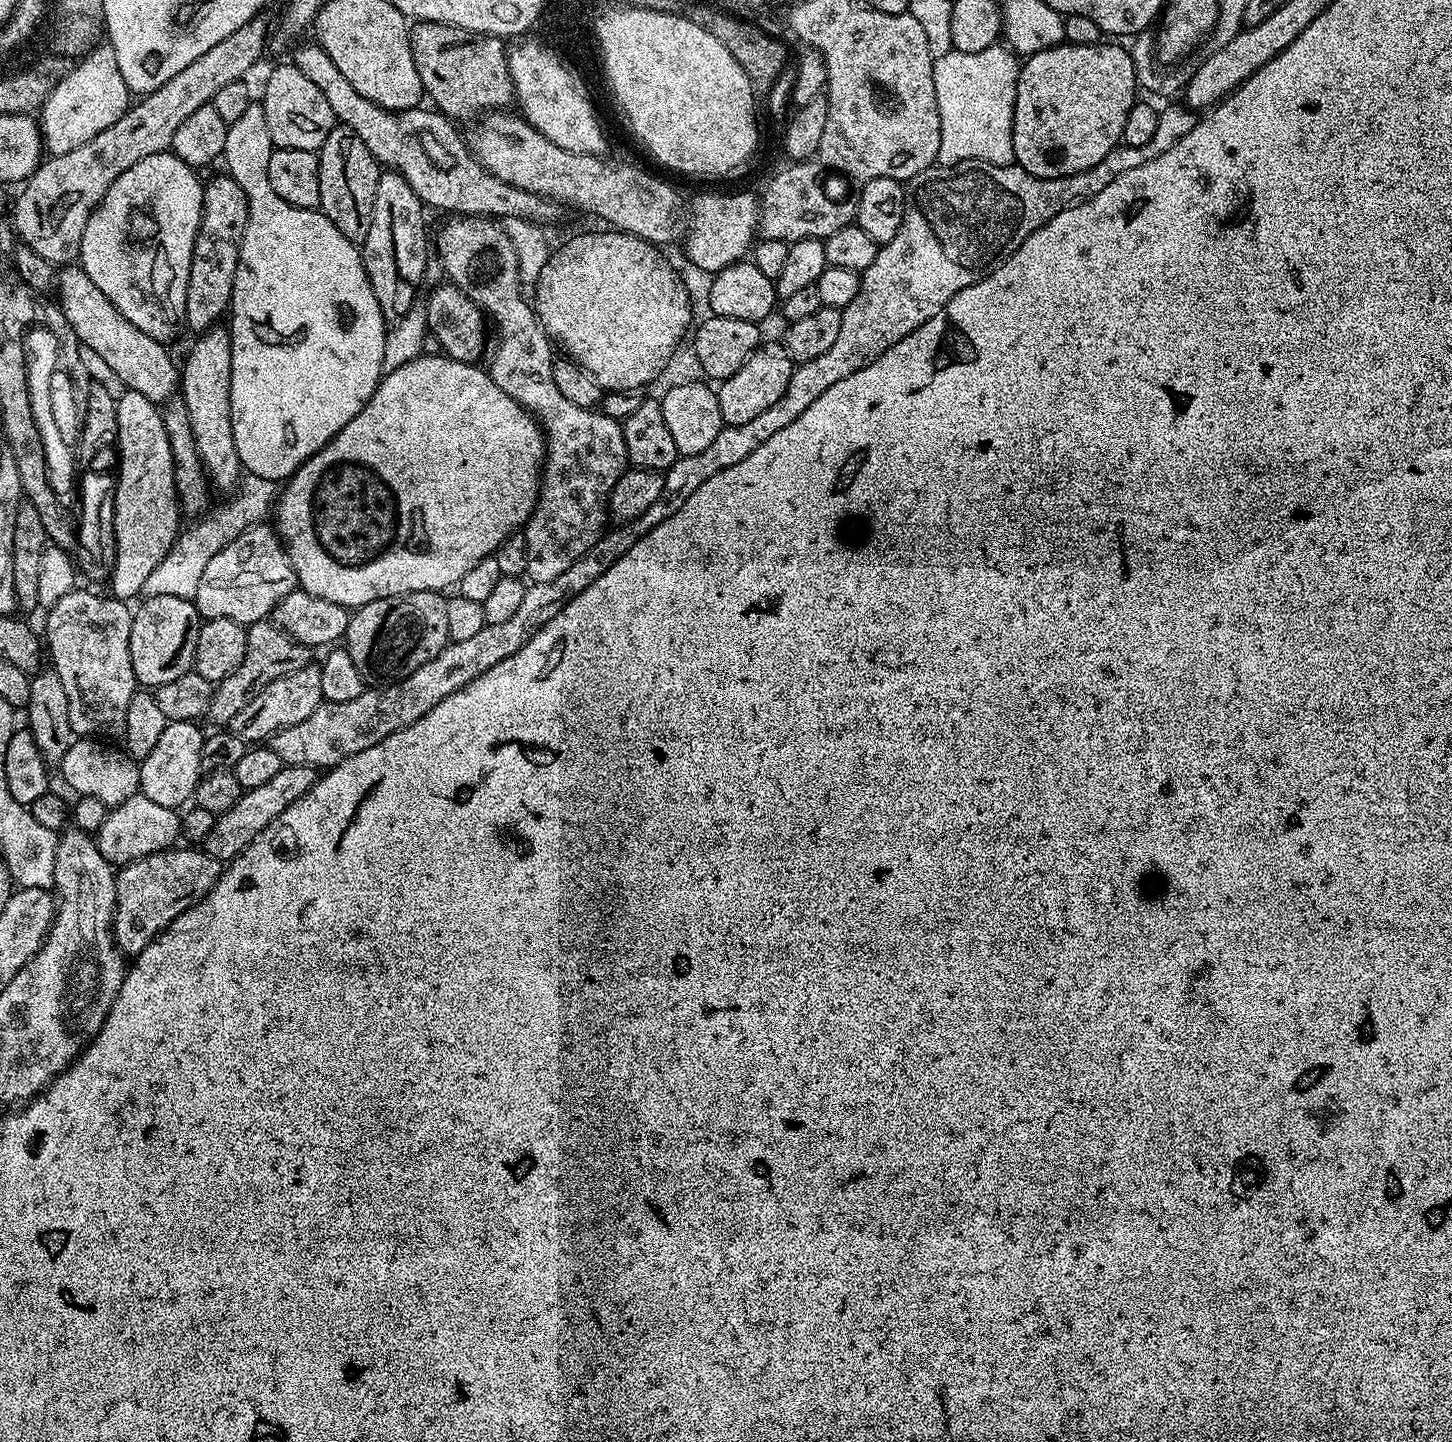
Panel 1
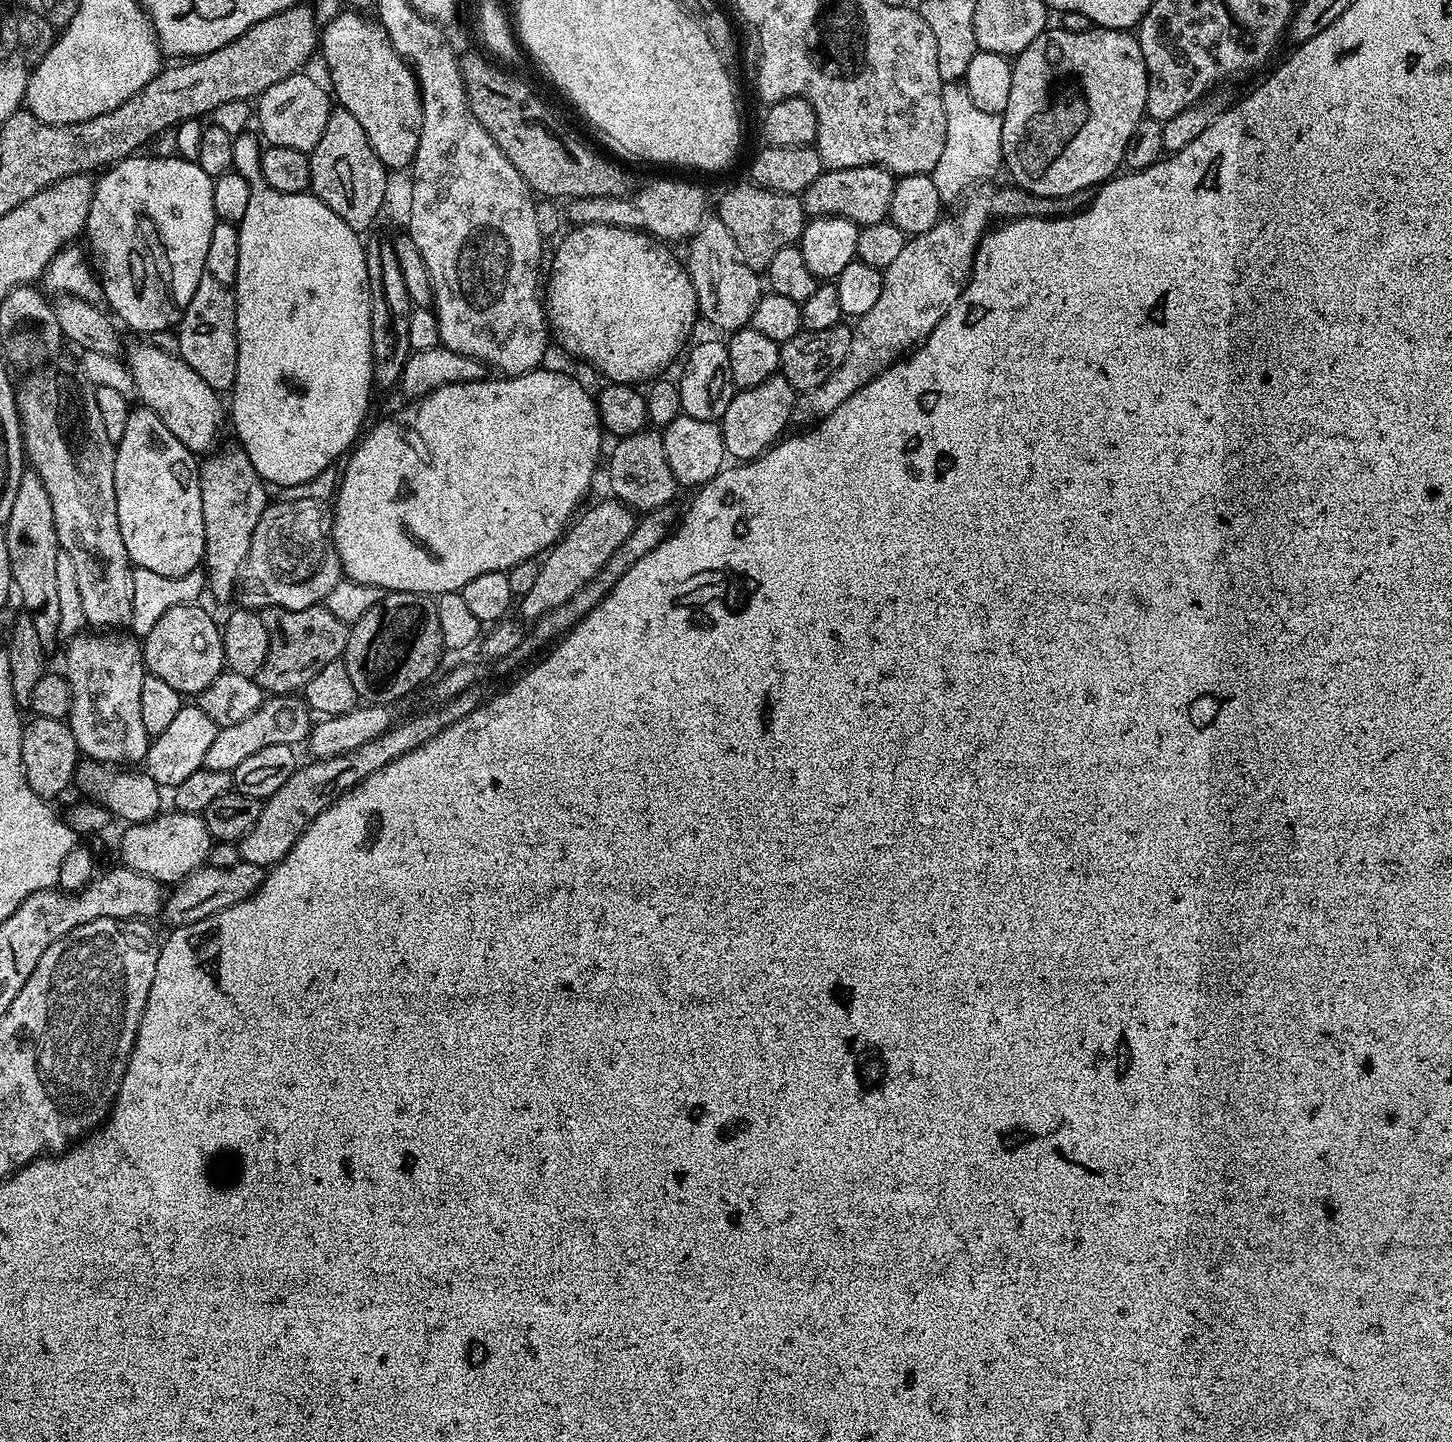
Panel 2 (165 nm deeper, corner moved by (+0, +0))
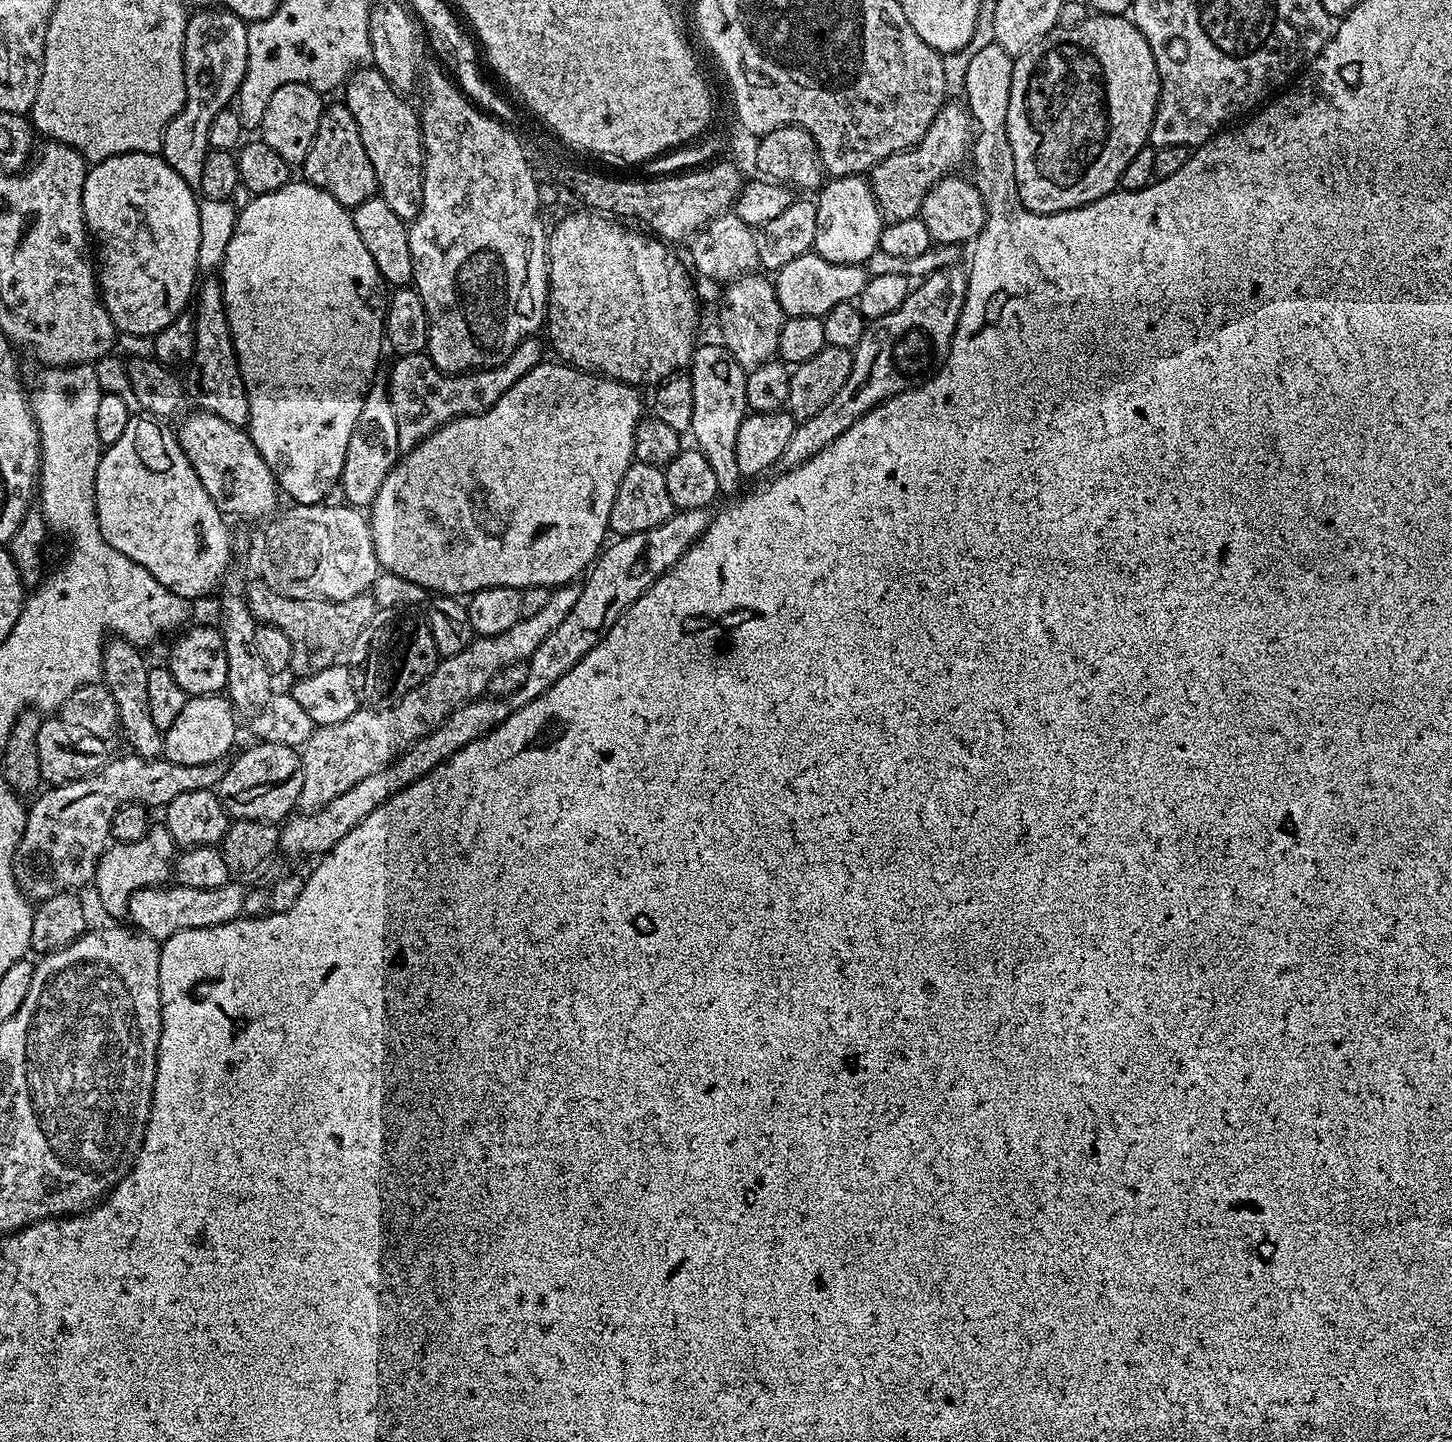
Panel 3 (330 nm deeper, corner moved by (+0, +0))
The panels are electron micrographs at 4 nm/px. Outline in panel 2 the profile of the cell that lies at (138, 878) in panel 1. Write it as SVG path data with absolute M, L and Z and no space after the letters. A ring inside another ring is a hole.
M243 862L229 868L211 866L199 868L167 893L162 909L162 920L172 928L183 928L185 924L193 924L210 914L226 910L253 896L264 883L265 875L265 869Z

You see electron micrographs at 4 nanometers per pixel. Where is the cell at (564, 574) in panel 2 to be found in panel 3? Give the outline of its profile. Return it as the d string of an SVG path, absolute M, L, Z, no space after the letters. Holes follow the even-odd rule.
M561 586L552 589L550 600L538 614L521 616L510 630L497 636L476 636L466 646L466 650L458 650L458 654L443 657L435 670L414 690L410 690L400 700L387 706L361 706L357 708L346 722L337 724L321 724L313 731L300 752L302 762L302 790L300 791L301 813L317 812L338 798L338 794L346 794L354 782L362 782L366 774L380 770L401 756L414 742L433 732L448 715L468 700L479 700L488 692L490 678L502 670L502 666L510 666L510 662L527 660L542 646L543 640L566 619L574 602L578 602L579 587Z

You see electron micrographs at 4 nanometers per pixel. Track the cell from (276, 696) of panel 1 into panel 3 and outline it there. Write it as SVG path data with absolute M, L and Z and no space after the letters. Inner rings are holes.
M127 755L109 759L86 778L49 787L35 797L33 804L27 805L26 826L16 847L12 869L16 885L29 901L39 902L59 892L80 890L83 884L91 885L100 867L100 857L110 844L114 814L126 805L165 806L178 794L186 794L186 790L213 790L222 782L226 767L224 760L186 766L163 758L147 760Z

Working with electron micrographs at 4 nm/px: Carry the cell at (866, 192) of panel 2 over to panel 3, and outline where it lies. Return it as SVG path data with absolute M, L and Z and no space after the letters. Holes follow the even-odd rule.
M948 102L941 108L940 113L934 118L934 122L930 122L930 130L926 130L926 134L912 148L907 148L901 152L890 154L886 158L882 158L882 162L875 164L870 170L870 183L872 193L877 204L880 205L880 219L885 224L893 224L894 222L906 222L906 218L914 218L920 214L920 206L926 194L931 188L943 180L945 176L955 173L960 163L965 163L966 157L969 155L970 149L974 144L974 125L972 123L972 115L968 112L967 107L960 102Z

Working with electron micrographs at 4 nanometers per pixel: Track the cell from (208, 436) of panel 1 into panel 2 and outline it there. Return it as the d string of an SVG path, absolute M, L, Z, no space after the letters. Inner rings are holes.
M232 444L225 448L217 447L211 454L205 455L199 465L202 526L206 534L202 568L206 573L207 591L210 596L212 592L216 600L228 600L231 596L233 599L240 571L246 562L246 554L250 554L254 526L258 526L270 503L266 482L260 477L258 470L254 470L244 449Z

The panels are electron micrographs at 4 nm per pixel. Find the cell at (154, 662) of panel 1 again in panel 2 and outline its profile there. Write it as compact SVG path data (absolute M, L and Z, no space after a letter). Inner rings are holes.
M197 602L170 606L170 610L154 622L154 630L142 637L145 669L162 678L162 682L174 686L174 690L185 697L199 697L200 692L206 690L206 686L210 686L226 668L221 625L202 605Z

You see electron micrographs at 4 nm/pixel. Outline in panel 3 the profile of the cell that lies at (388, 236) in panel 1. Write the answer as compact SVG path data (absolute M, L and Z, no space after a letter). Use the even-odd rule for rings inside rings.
M377 374L368 387L368 393L362 402L362 411L358 413L354 430L350 434L350 442L346 445L346 462L342 466L338 485L339 491L344 491L343 499L353 508L367 509L401 452L398 424L388 397L388 382L383 375Z

